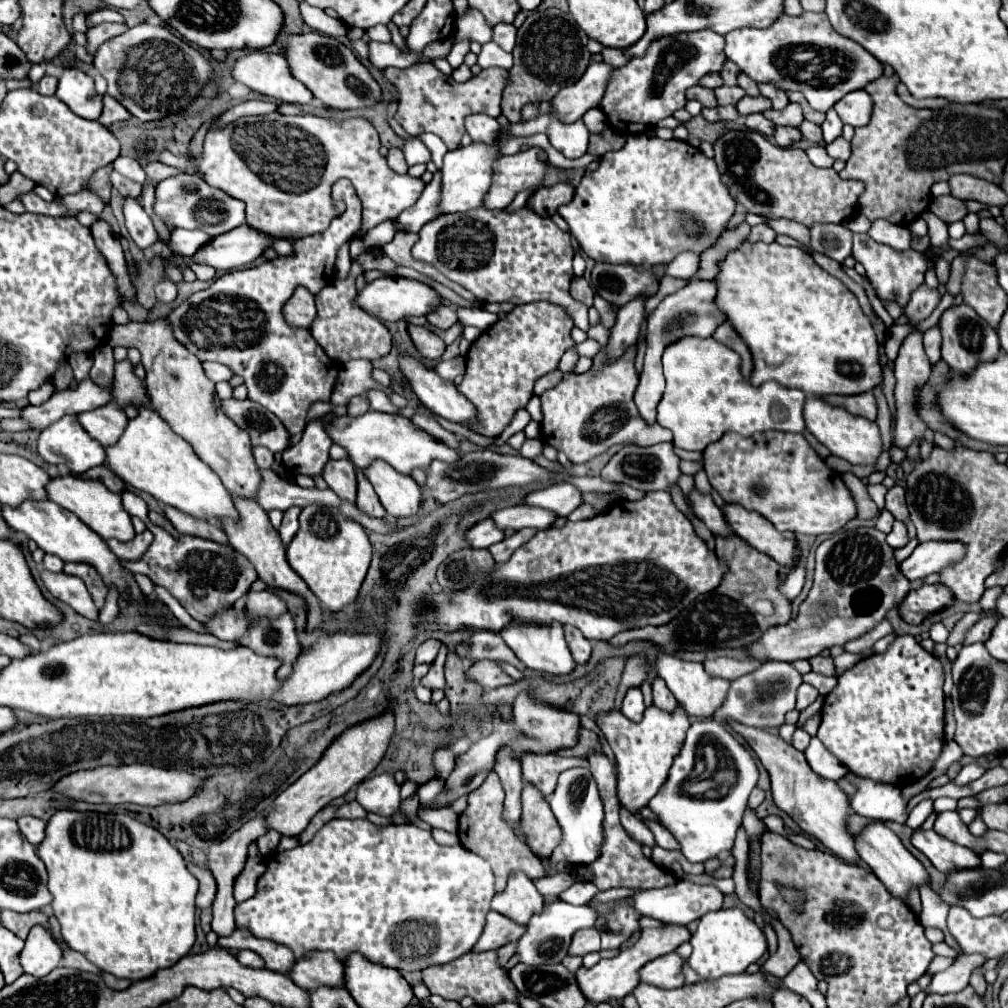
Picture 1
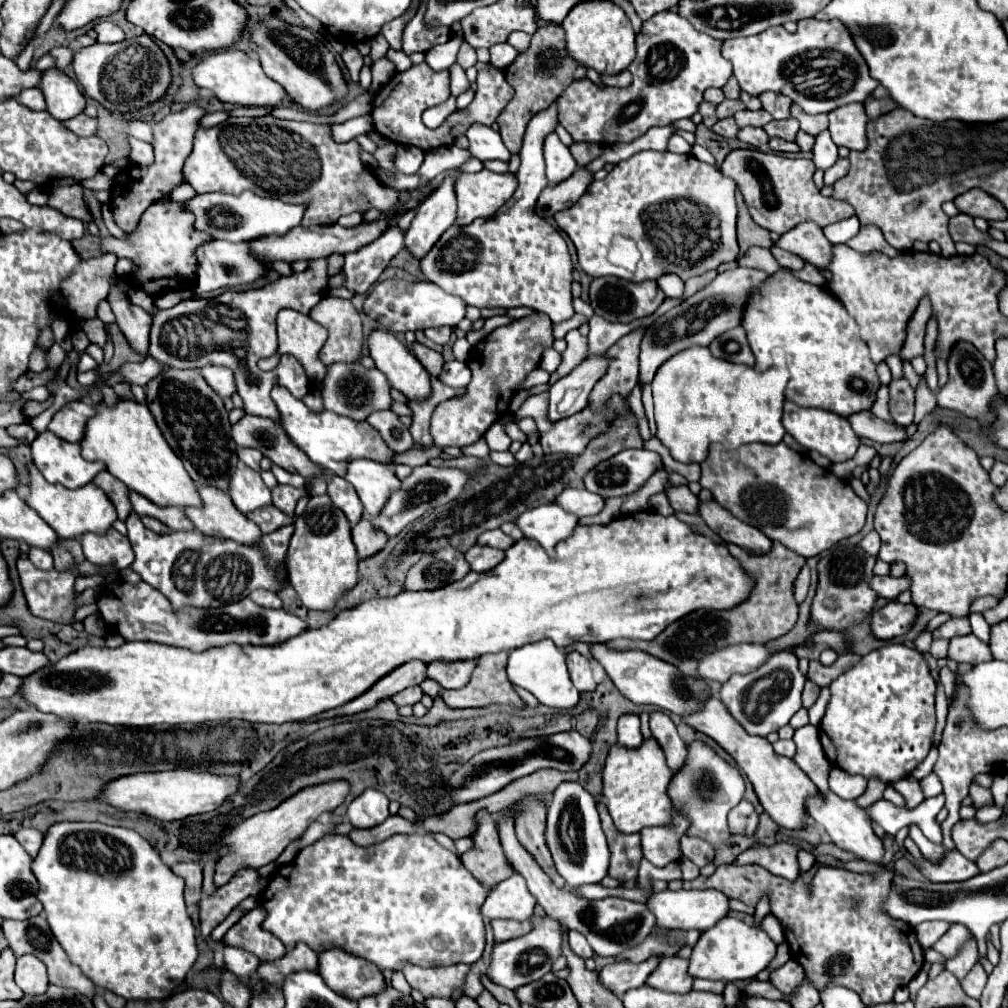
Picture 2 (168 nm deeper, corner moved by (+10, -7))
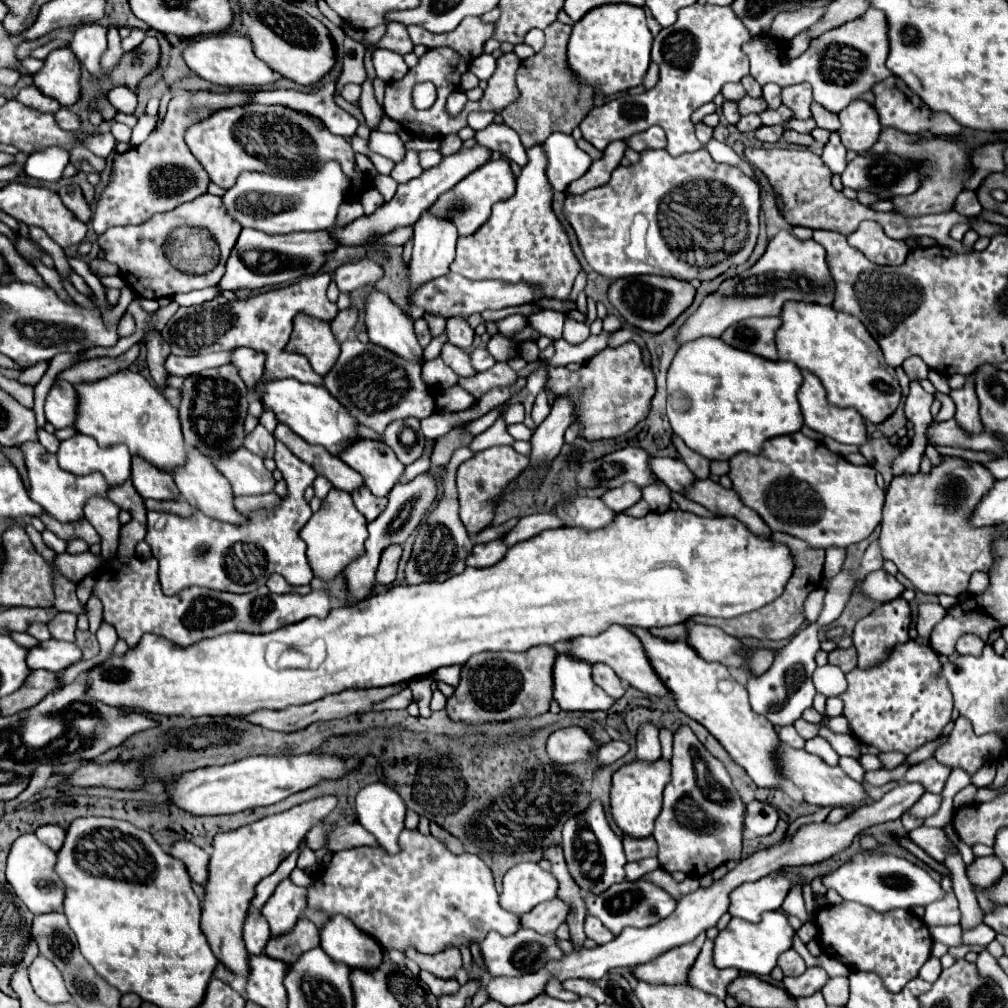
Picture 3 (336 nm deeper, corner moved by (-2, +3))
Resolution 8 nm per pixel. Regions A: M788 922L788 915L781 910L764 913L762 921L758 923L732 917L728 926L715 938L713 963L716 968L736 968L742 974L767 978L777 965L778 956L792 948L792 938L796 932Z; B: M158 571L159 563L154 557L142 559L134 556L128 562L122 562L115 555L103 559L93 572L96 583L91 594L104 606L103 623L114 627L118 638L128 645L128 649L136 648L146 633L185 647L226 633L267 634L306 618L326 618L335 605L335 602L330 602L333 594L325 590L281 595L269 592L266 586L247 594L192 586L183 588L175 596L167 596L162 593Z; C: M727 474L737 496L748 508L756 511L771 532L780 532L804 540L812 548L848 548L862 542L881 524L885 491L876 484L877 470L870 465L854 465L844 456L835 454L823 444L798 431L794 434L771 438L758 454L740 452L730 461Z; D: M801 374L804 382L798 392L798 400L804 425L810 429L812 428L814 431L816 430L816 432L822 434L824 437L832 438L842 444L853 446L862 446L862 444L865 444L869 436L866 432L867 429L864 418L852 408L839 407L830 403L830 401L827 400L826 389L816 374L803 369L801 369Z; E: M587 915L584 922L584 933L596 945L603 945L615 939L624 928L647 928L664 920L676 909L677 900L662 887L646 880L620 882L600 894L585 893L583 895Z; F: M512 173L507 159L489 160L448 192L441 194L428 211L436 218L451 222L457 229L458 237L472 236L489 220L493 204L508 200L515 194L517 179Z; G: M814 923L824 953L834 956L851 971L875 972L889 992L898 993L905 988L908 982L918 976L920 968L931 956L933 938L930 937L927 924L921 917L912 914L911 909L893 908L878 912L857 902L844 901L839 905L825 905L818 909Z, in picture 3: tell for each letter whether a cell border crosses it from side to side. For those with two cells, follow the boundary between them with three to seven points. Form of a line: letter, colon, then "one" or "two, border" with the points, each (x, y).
A: one
B: one
C: one
D: one
E: two, border (587, 915), (595, 916), (615, 935)
F: one
G: one

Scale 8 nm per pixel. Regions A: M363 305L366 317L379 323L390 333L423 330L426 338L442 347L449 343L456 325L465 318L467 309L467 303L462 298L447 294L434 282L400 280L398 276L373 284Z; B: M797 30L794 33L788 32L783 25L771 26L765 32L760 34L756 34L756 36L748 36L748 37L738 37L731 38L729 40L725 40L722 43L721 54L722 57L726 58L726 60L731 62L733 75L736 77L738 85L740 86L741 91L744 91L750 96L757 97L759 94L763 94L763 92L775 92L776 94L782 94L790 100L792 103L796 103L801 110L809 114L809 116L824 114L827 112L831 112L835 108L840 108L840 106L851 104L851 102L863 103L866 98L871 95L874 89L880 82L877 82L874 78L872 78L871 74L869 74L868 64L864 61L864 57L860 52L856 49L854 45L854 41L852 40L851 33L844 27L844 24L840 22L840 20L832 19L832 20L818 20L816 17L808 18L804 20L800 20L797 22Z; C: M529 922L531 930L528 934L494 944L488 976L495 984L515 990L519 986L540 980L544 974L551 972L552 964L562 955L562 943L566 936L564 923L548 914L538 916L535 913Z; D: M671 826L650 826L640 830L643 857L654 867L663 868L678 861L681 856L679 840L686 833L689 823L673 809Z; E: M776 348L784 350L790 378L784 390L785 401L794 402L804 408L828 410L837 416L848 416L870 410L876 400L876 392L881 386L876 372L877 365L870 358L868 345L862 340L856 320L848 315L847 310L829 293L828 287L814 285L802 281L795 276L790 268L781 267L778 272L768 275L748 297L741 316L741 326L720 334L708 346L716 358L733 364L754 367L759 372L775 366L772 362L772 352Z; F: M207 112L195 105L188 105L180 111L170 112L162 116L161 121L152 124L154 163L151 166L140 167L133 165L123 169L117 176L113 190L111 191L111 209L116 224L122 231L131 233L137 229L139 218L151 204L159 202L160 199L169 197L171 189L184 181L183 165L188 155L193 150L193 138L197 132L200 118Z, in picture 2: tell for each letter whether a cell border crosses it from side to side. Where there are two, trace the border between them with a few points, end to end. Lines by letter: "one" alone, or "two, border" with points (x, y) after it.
A: two, border (454, 329), (444, 324), (428, 327), (423, 330)
B: one
C: one
D: one
E: two, border (741, 326), (754, 358), (753, 366)
F: one

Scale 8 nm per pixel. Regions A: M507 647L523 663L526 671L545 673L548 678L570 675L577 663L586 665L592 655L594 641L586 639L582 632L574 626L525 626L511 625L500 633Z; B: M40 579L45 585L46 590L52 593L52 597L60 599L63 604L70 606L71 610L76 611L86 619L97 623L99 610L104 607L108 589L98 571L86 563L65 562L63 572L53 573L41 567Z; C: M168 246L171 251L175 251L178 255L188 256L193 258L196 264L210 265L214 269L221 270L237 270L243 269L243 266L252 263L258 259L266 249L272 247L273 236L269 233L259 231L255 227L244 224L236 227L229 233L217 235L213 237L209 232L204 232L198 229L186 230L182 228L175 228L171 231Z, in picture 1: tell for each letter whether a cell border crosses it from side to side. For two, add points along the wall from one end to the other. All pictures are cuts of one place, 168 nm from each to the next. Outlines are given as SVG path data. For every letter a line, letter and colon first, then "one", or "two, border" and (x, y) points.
A: two, border (563, 626), (564, 639), (576, 663)
B: two, border (62, 572), (79, 576), (85, 584), (94, 604), (99, 609)
C: two, border (213, 237), (203, 248), (193, 258)

